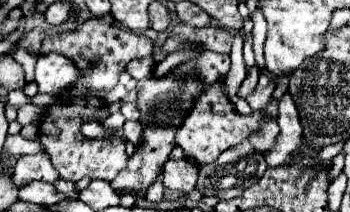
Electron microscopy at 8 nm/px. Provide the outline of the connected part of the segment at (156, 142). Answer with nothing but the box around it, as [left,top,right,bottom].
[110,51,230,193]

